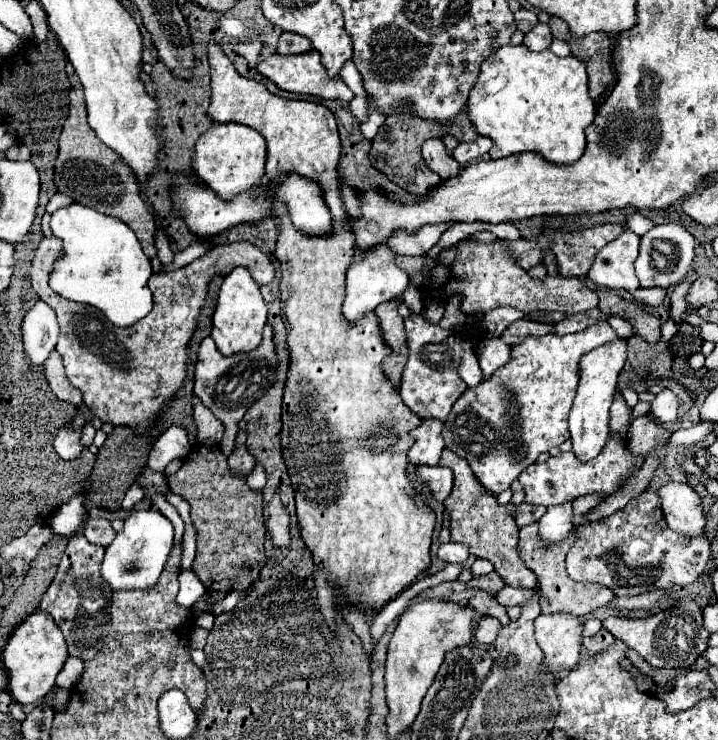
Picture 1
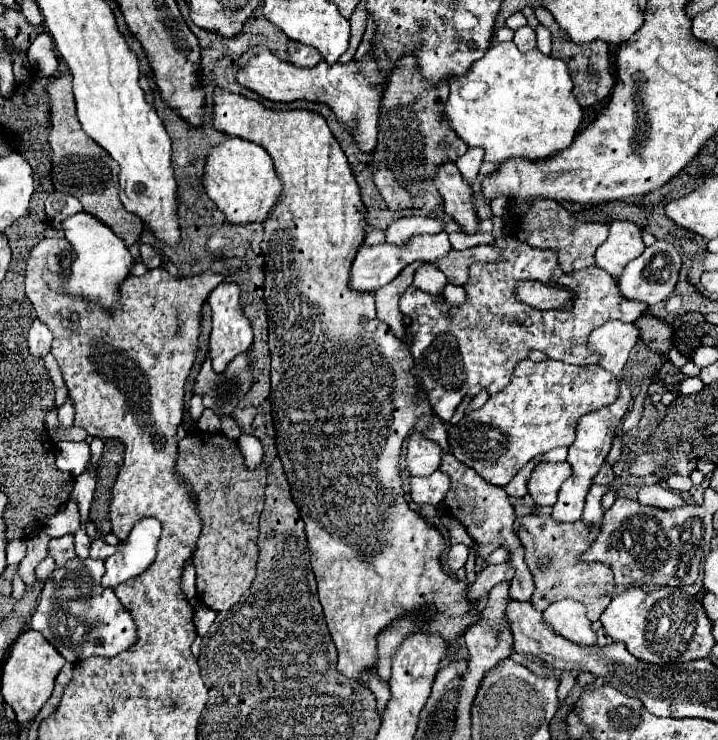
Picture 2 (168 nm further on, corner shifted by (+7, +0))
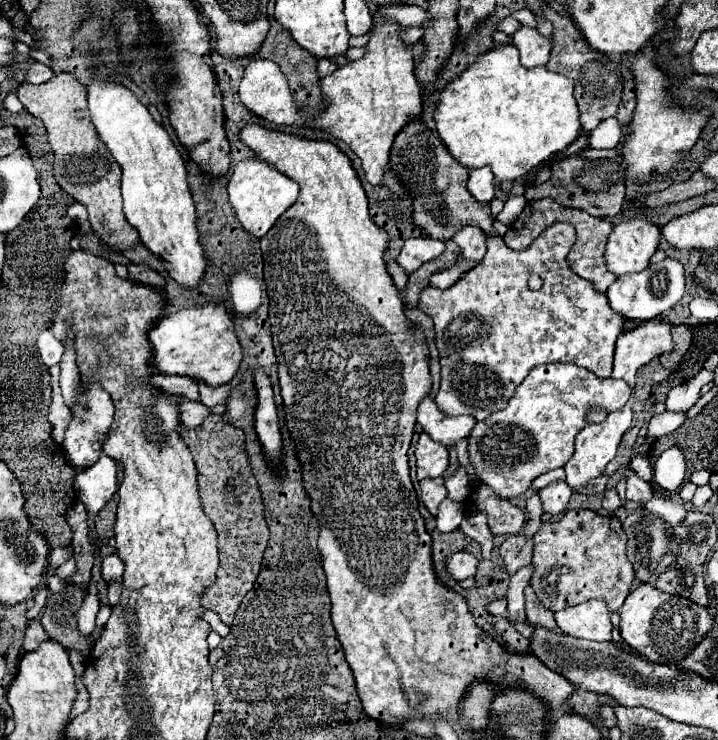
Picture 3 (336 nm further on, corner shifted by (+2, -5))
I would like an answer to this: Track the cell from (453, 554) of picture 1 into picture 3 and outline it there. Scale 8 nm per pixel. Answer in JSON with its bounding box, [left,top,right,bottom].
[445,552,477,580]

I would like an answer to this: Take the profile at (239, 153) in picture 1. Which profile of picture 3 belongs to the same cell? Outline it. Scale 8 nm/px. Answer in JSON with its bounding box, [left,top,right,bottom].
[227,158,299,238]

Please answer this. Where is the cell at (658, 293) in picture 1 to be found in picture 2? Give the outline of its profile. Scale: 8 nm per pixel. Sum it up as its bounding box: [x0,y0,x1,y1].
[400,237,644,421]

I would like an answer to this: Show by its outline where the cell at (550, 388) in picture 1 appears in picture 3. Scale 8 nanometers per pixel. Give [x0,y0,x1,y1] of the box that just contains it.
[469,362,631,498]

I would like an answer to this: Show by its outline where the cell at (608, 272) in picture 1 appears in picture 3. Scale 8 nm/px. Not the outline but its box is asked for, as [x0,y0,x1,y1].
[607,218,661,276]

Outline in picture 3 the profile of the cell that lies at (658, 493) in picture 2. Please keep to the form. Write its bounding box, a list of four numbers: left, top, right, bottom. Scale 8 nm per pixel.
[625,474,653,502]

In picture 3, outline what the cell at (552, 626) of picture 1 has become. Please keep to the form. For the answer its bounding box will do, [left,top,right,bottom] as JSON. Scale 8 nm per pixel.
[555,600,611,642]

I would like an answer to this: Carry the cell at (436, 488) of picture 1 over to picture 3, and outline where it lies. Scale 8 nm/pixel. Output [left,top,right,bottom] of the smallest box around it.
[421,478,447,516]

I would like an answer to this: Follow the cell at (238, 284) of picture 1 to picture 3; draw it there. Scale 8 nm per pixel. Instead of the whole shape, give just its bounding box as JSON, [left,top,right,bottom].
[149,304,241,386]

